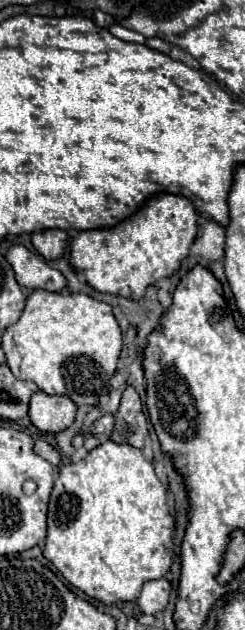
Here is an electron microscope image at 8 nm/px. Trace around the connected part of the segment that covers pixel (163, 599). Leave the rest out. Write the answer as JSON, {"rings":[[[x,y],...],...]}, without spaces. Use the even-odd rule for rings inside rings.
{"rings":[[[158,578],[158,580],[150,580],[144,584],[142,594],[138,598],[138,606],[144,614],[158,614],[166,608],[168,604],[168,596],[170,596],[170,582],[166,578]]]}

